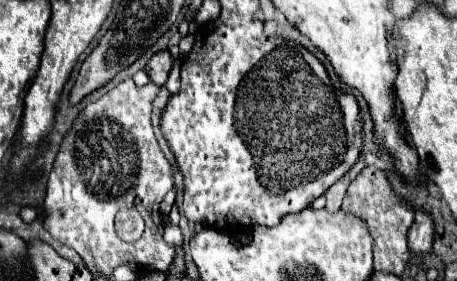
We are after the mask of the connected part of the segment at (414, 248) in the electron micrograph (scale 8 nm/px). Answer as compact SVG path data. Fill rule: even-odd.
M425 211L415 213L415 221L409 229L409 249L415 255L427 255L433 247L435 239L435 227L433 227L433 217Z

